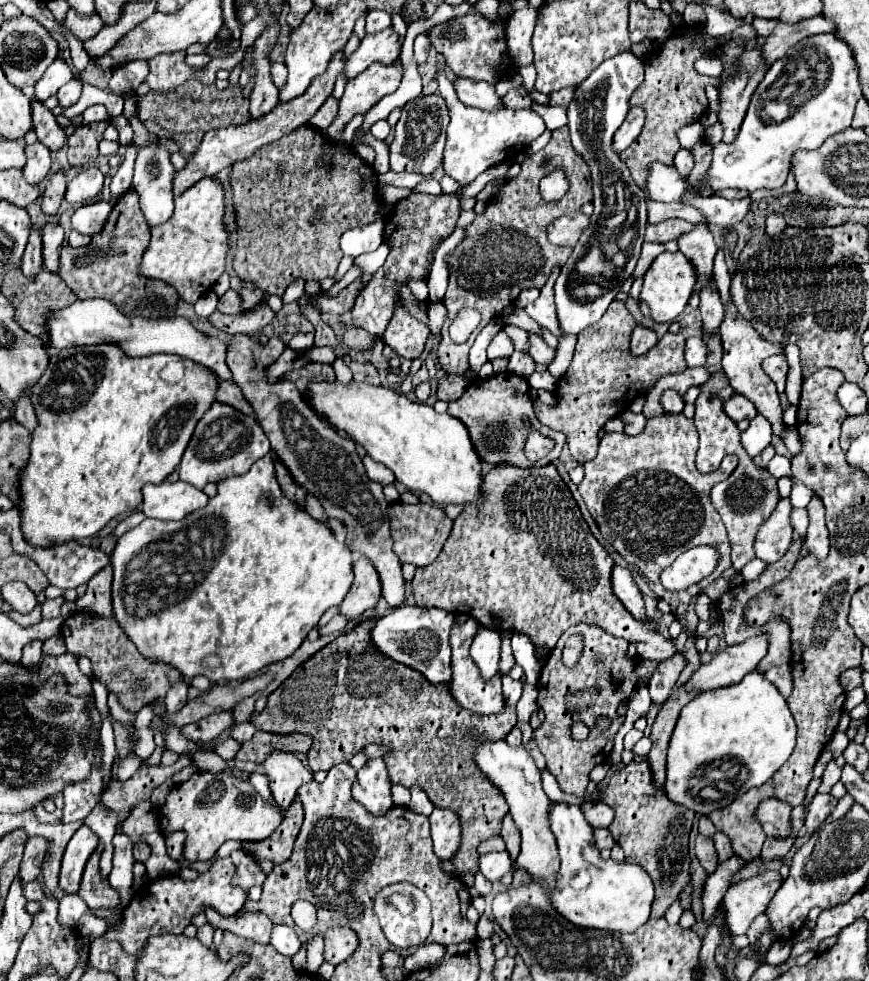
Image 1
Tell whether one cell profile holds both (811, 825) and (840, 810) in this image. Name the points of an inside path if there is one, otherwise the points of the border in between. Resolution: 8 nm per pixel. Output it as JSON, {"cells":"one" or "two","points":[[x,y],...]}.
{"cells":"two","points":[[819,829],[826,821],[826,819],[830,817],[830,814],[832,813],[832,811],[834,811],[834,808],[838,804],[839,800]]}

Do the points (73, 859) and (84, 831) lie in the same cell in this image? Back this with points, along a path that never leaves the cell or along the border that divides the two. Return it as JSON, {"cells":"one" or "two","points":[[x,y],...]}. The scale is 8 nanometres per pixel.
{"cells":"one","points":[[72,858]]}

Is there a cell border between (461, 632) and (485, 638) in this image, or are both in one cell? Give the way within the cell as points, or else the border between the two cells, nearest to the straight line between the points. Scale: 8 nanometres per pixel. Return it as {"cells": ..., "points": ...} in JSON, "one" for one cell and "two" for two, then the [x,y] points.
{"cells":"two","points":[[479,628],[470,647],[470,657],[478,666],[485,682],[491,681],[495,676],[501,676]]}

